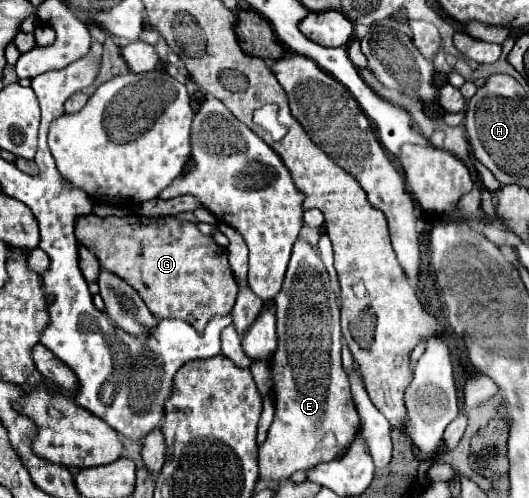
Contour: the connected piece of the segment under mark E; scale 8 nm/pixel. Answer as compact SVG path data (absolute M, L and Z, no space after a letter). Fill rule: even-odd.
M298 237L292 249L284 285L274 299L278 319L278 349L272 357L274 375L274 401L276 415L268 429L266 441L259 446L258 467L260 479L288 479L296 471L308 471L318 463L332 461L344 447L348 447L360 429L360 417L350 393L348 375L340 363L340 309L336 293L330 287L328 273L316 247Z

